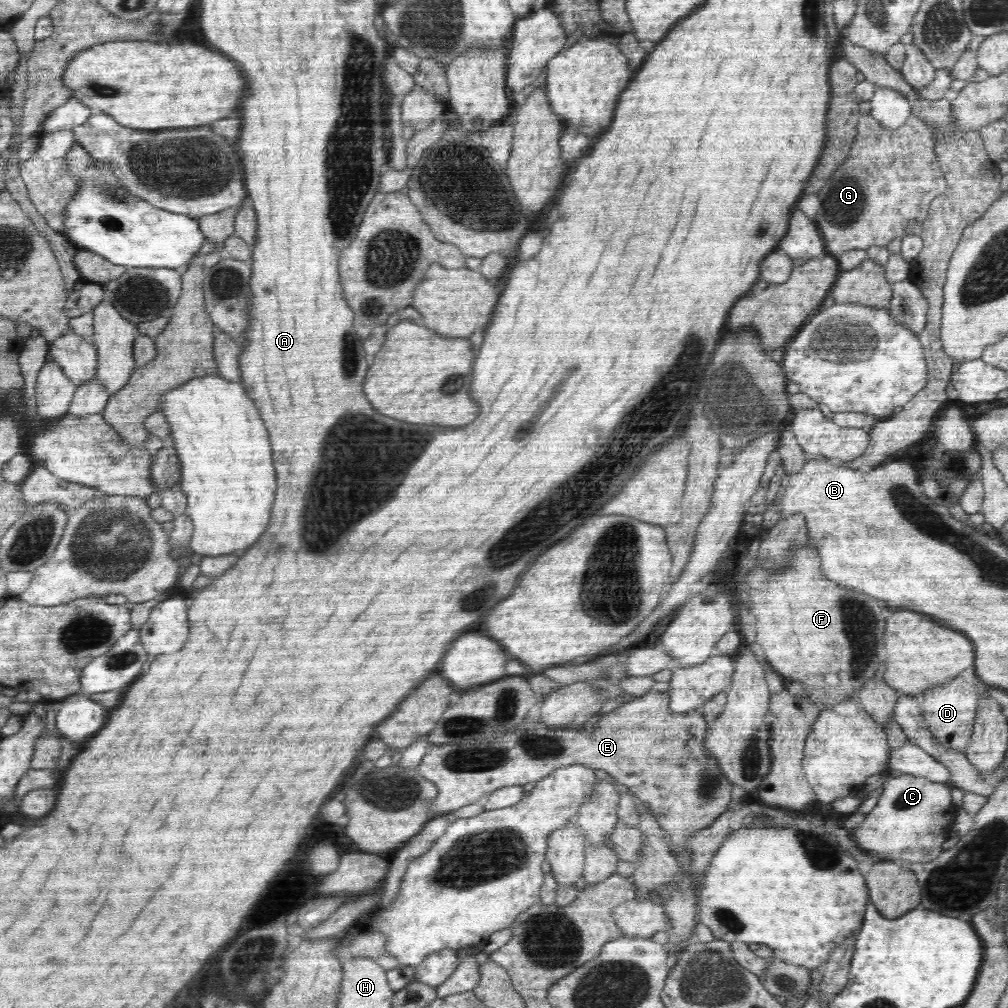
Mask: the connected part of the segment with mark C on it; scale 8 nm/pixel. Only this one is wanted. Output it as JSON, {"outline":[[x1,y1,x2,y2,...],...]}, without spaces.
{"outline":[[884,774,883,790,876,806,863,819,854,819,850,837,857,846,866,850,873,860,886,858,899,863,930,862,941,853,940,840,932,832,934,816,952,810,952,786,937,783,923,776]]}

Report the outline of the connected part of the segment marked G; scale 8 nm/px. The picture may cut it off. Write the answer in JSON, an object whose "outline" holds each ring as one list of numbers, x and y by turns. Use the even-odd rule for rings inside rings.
{"outline":[[871,114,860,115,857,121,857,136,848,154,848,158,830,176,824,188,817,196,822,205,815,218,821,236,826,243,825,252,837,259,842,252,850,250,867,250,872,246,888,247,892,240,902,240,907,236,907,227,911,223,923,224,928,217,928,208,936,198,946,190,947,182,941,170,935,153,938,142,936,130,929,127,918,116,911,116,900,128,888,130]]}

